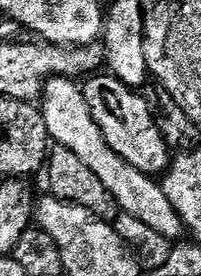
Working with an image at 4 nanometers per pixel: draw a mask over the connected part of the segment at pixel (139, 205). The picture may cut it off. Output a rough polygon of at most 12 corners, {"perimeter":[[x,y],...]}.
{"perimeter":[[43,84],[48,136],[73,149],[122,214],[166,239],[185,228],[152,176],[109,147],[82,86]]}

